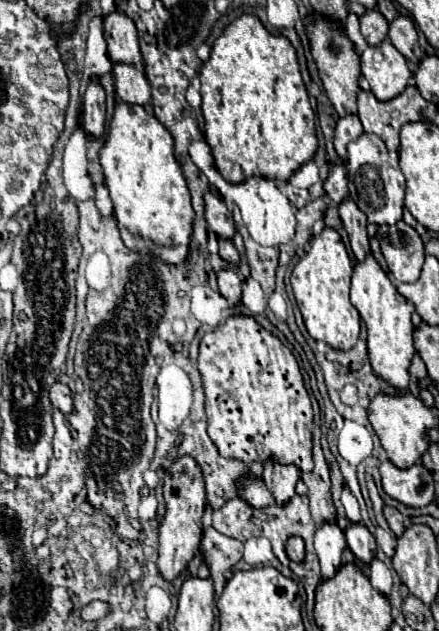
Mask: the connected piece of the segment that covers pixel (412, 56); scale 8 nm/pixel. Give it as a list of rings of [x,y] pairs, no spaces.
[[[397,17],[395,21],[391,21],[389,41],[409,61],[409,65],[413,69],[417,69],[419,61],[423,59],[423,51],[421,51],[419,43],[417,43],[415,25],[413,25],[413,21],[409,17]]]

